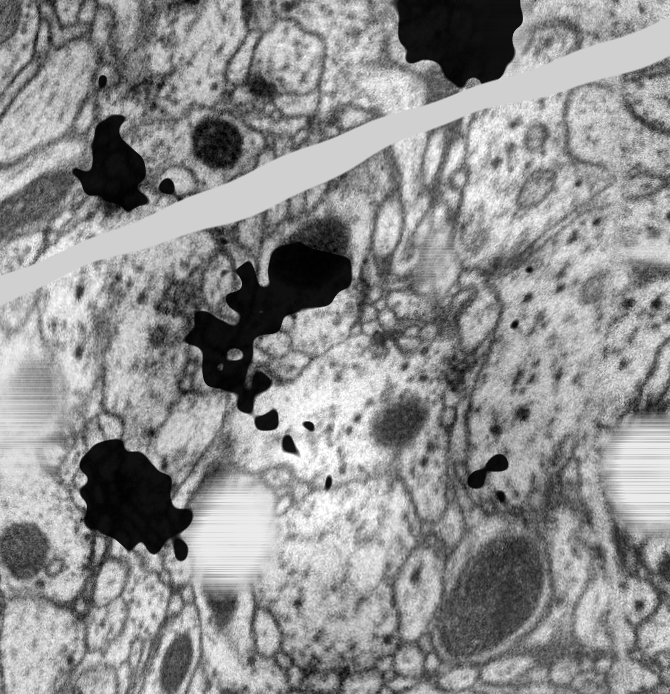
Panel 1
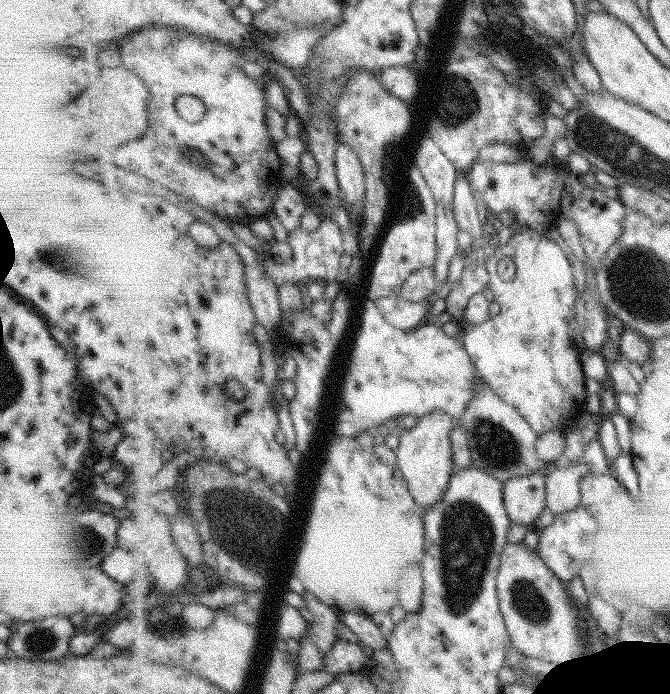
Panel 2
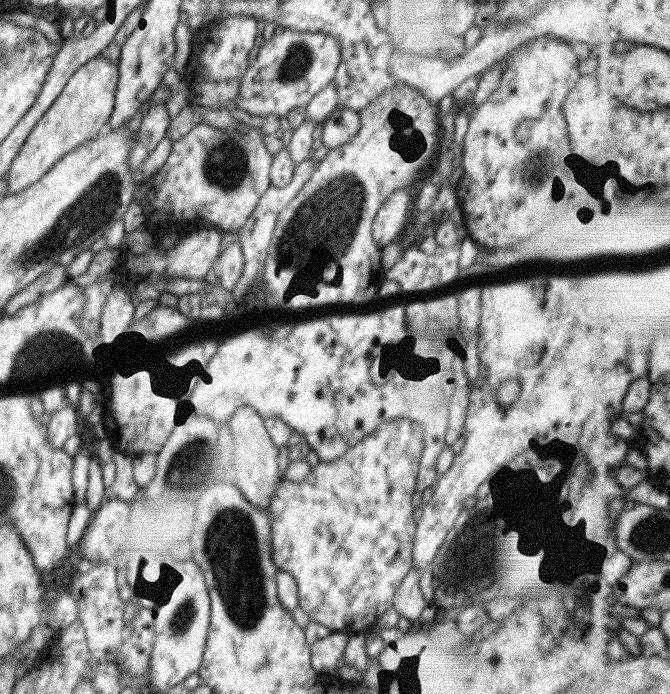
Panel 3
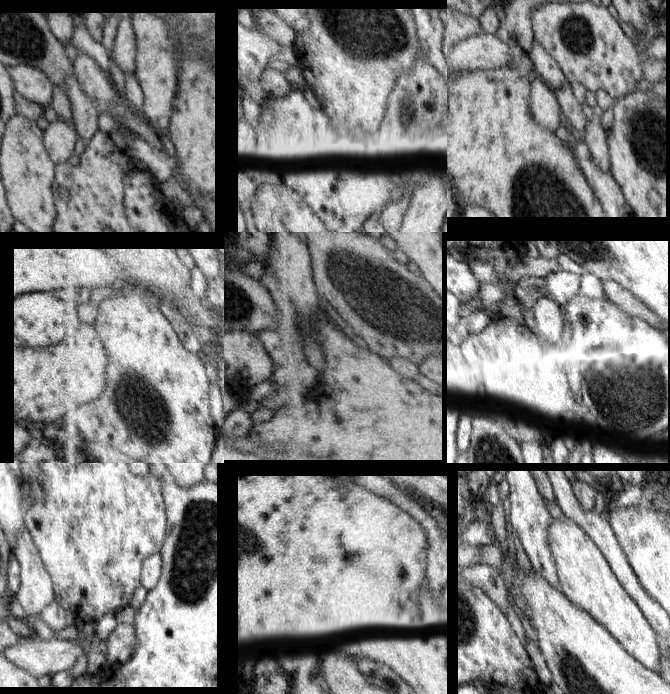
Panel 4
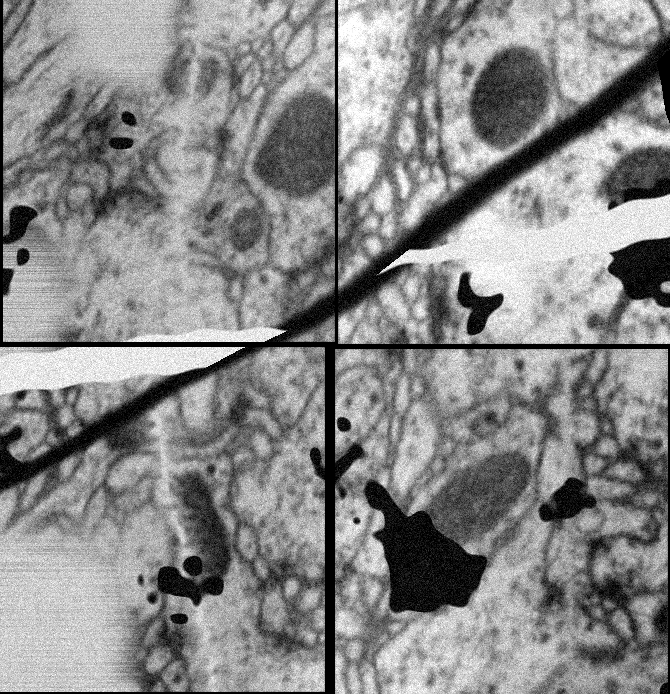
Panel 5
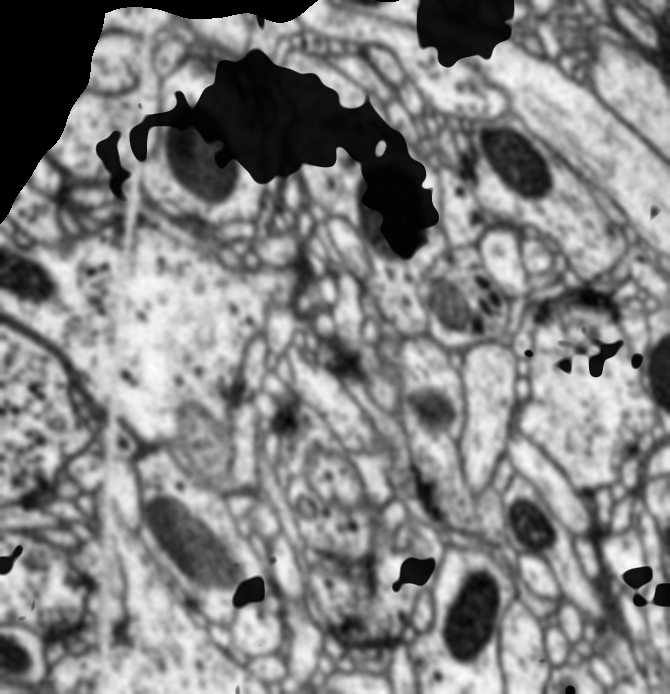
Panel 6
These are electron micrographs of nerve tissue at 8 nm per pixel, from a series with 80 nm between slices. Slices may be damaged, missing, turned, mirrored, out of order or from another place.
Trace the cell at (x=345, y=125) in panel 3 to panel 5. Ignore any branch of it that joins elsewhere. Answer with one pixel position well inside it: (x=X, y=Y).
(x=298, y=48)

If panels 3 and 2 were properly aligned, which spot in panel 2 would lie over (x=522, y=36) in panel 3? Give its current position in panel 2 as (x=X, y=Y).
(x=181, y=21)

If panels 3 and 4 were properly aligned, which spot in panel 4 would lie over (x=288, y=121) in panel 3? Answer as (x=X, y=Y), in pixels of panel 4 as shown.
(x=587, y=96)

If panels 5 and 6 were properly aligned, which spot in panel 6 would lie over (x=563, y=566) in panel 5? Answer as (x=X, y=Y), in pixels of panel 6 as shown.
(x=111, y=606)

